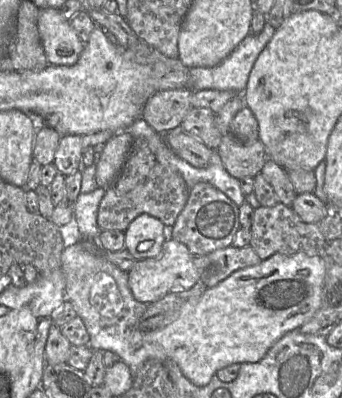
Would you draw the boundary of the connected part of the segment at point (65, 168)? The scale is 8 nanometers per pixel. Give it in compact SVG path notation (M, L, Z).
M105 130L87 135L69 134L62 136L53 161L56 169L64 176L74 174L80 170L83 151L90 146L105 144L113 135L114 133L111 131Z

